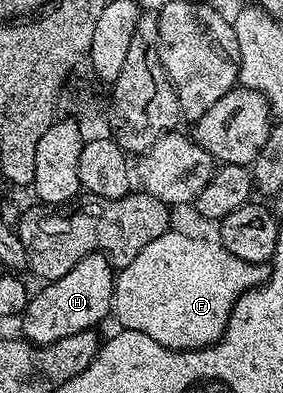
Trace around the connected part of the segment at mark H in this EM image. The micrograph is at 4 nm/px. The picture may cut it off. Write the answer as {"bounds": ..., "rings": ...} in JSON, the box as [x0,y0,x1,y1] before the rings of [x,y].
{"bounds":[19,252,116,346],"rings":[[[92,252],[70,274],[62,274],[62,278],[53,280],[43,285],[40,293],[33,295],[28,301],[22,319],[19,321],[23,339],[33,346],[47,346],[66,338],[70,334],[78,334],[95,329],[95,324],[100,324],[104,319],[109,319],[112,312],[112,295],[116,289],[116,272],[111,260],[102,252]]]}

